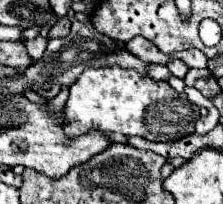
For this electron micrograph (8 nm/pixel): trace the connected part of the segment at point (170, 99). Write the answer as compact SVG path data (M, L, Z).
M112 66L84 70L78 76L74 86L70 86L64 116L64 132L70 138L90 130L100 130L166 142L192 134L200 110L186 98L186 94L176 92L166 80L154 80L150 76L140 76L136 70Z

